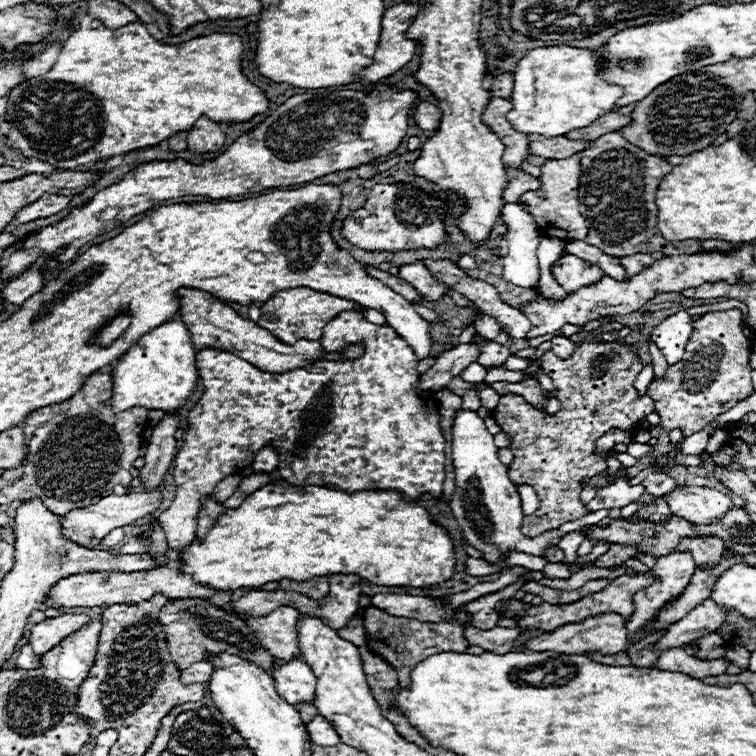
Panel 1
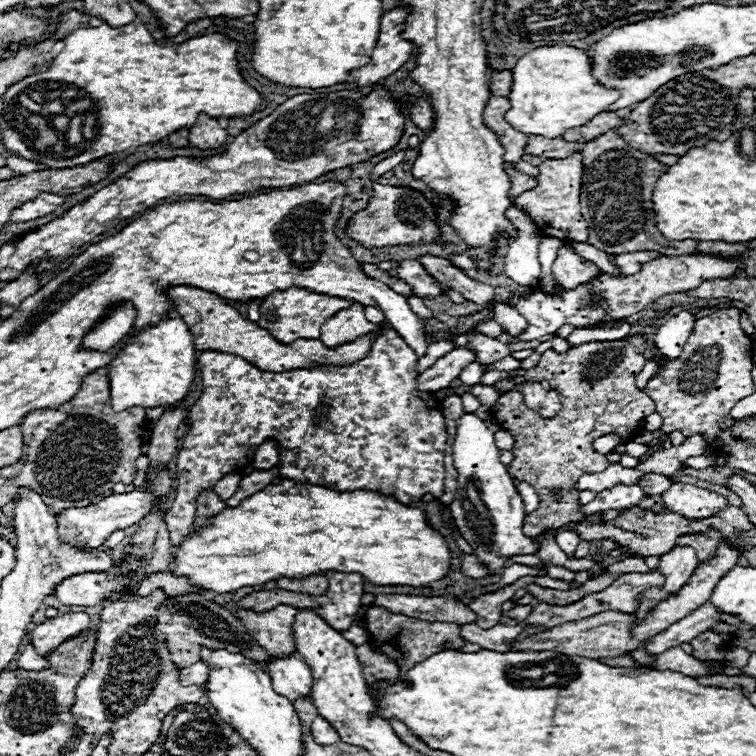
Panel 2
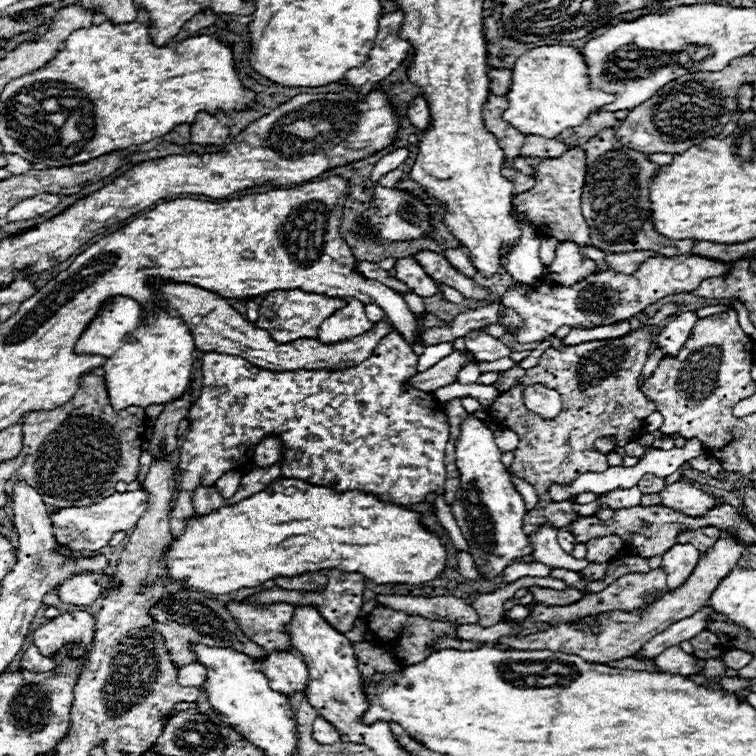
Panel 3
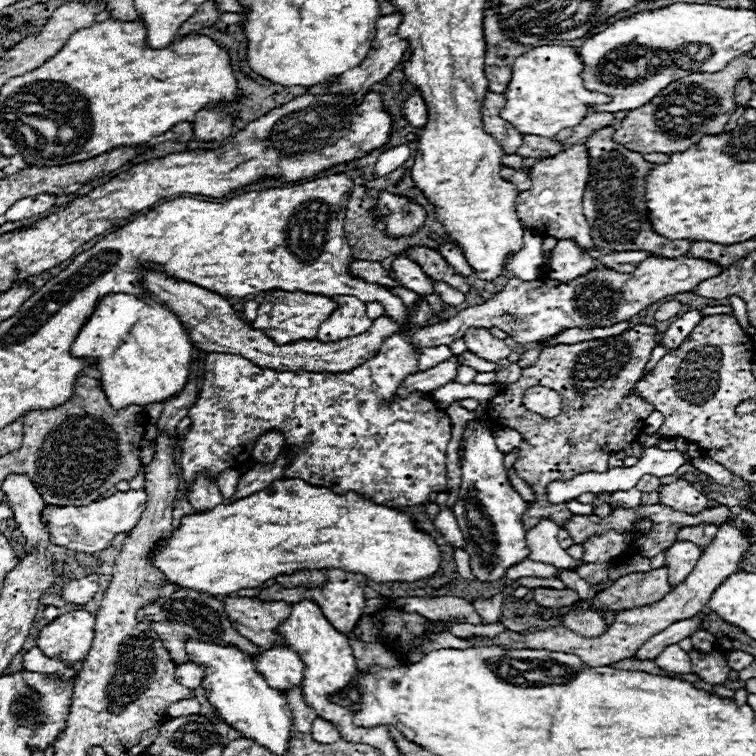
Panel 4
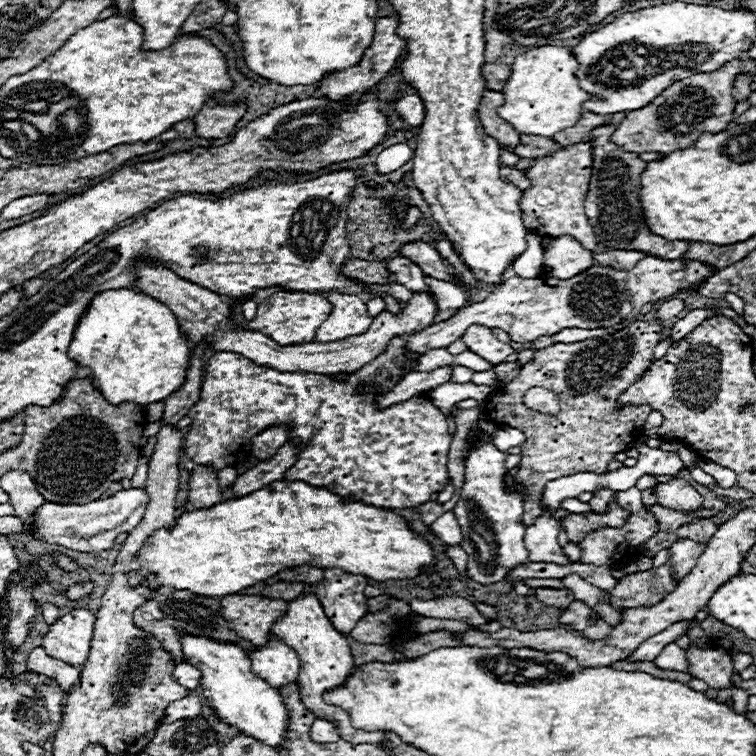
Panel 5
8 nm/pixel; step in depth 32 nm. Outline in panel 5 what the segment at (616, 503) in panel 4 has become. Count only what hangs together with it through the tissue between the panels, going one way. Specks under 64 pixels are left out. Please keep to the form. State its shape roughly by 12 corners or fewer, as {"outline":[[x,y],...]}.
{"outline":[[638,488],[616,492],[632,512],[620,530],[596,530],[578,546],[582,564],[612,566],[636,556],[658,528]]}

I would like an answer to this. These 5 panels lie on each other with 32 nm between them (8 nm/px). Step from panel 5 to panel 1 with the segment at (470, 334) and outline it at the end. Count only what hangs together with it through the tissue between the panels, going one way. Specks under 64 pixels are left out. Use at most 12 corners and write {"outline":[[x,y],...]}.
{"outline":[[488,340],[480,362],[486,370],[504,368],[510,358],[508,346]]}

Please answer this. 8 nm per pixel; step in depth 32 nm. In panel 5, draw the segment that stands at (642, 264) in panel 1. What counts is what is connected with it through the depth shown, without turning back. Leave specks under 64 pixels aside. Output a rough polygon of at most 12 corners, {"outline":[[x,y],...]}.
{"outline":[[606,250],[594,258],[616,270],[632,270],[646,258],[638,250]]}

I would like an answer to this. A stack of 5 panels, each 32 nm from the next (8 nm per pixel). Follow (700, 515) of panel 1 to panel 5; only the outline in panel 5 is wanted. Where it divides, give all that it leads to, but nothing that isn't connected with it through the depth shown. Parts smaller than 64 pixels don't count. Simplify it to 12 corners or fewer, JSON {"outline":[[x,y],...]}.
{"outline":[[682,478],[656,486],[658,504],[696,512],[704,498]]}

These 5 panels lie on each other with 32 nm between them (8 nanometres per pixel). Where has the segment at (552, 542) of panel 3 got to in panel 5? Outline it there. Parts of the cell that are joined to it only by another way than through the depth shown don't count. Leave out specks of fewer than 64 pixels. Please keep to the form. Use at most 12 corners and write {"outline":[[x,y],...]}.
{"outline":[[542,514],[526,528],[530,562],[572,564],[556,534],[560,524]]}

